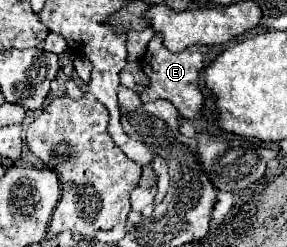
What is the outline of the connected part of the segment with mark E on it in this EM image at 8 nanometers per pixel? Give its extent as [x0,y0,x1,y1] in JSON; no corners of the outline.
[140,34,206,120]

